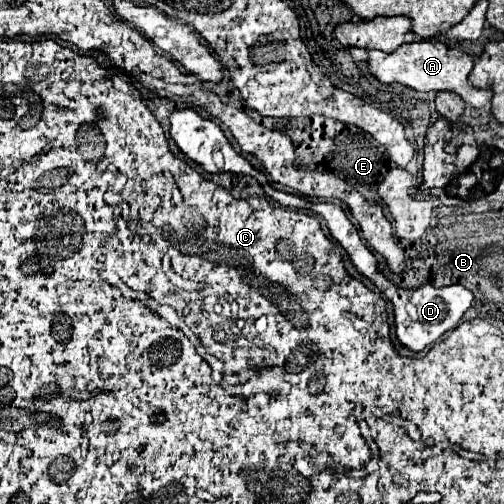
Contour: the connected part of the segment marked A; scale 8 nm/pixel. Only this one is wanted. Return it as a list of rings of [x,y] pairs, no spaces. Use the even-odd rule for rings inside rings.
[[[414,41],[414,43],[402,43],[396,51],[392,53],[384,53],[384,51],[370,51],[370,59],[368,59],[368,65],[370,65],[370,73],[380,79],[382,83],[402,83],[406,87],[412,87],[416,91],[454,91],[458,93],[464,103],[480,109],[482,103],[490,103],[492,99],[492,91],[490,89],[476,89],[470,81],[468,81],[468,75],[472,71],[472,57],[462,53],[462,51],[450,51],[444,43],[440,41]]]

